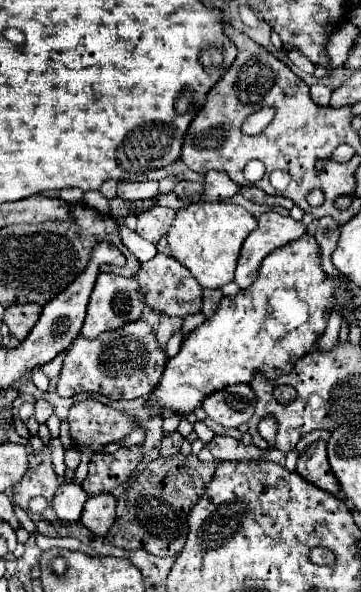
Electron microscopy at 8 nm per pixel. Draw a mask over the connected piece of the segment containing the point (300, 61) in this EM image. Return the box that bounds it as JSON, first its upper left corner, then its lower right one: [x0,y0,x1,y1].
[288,51,316,73]

